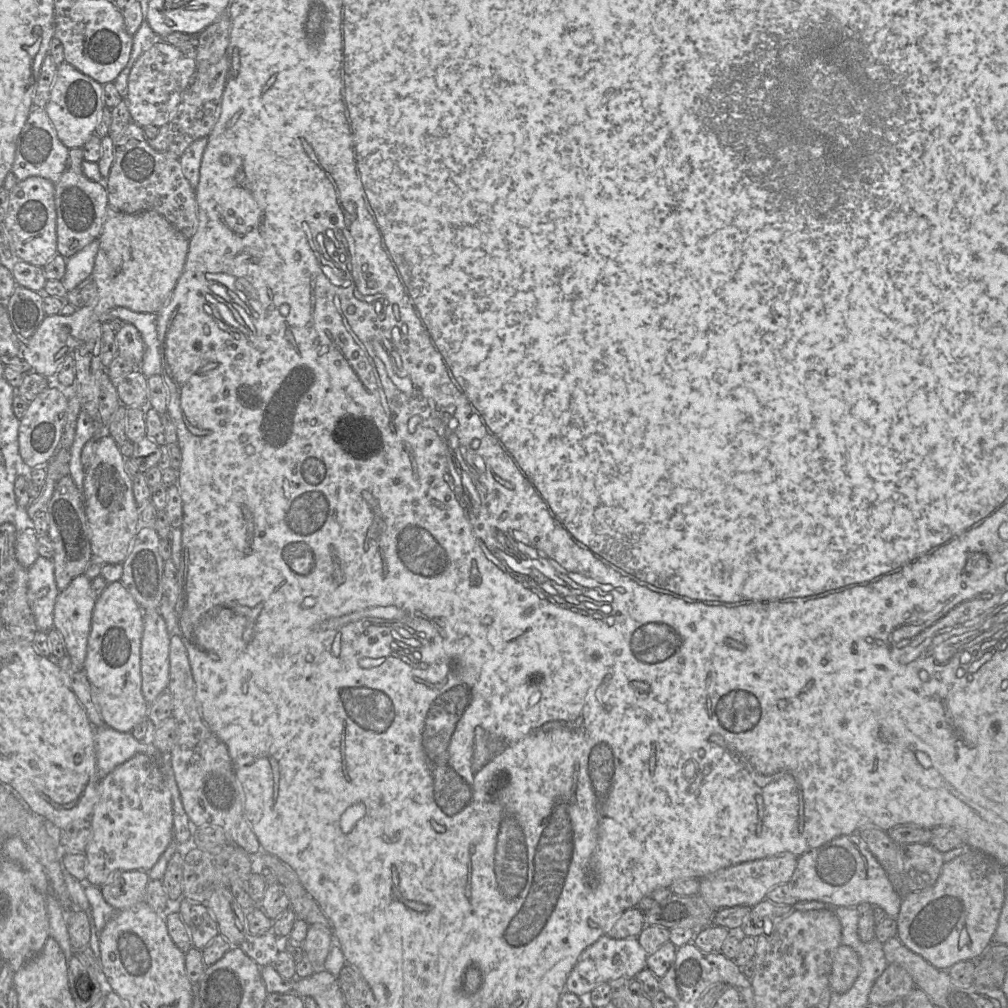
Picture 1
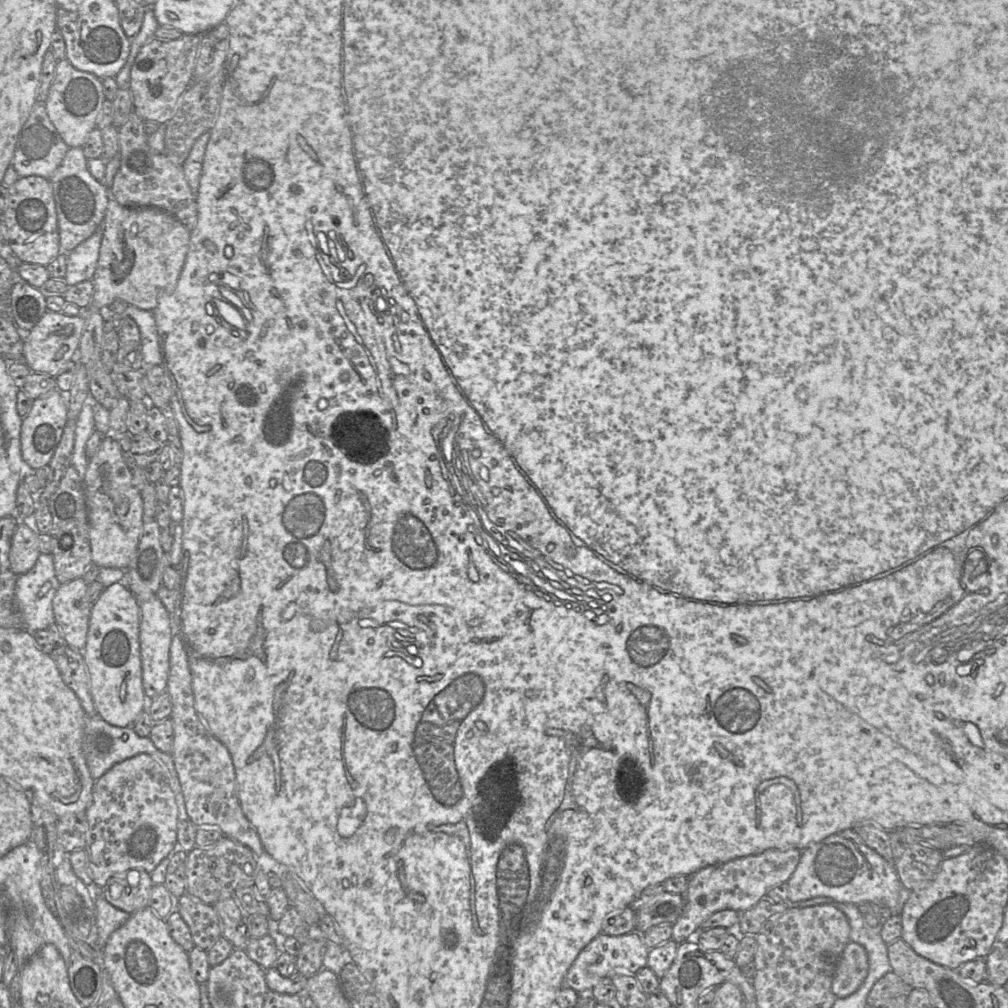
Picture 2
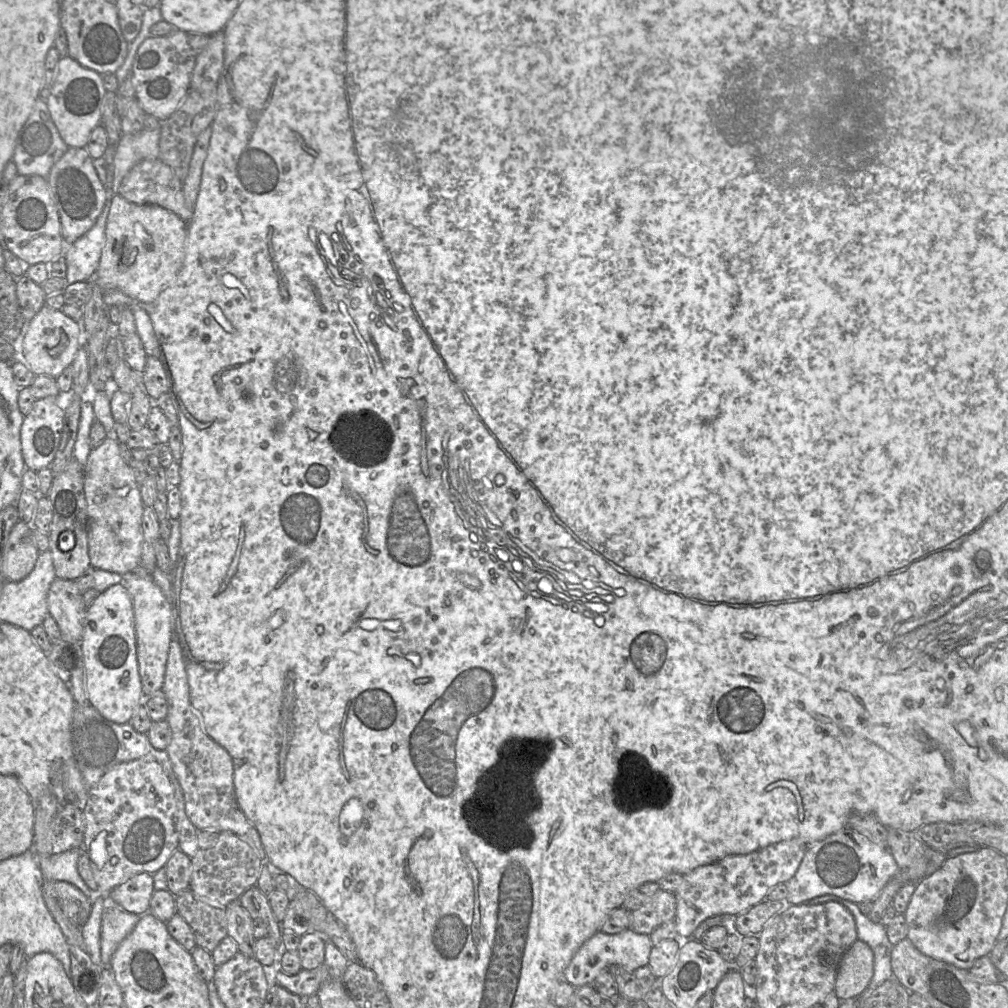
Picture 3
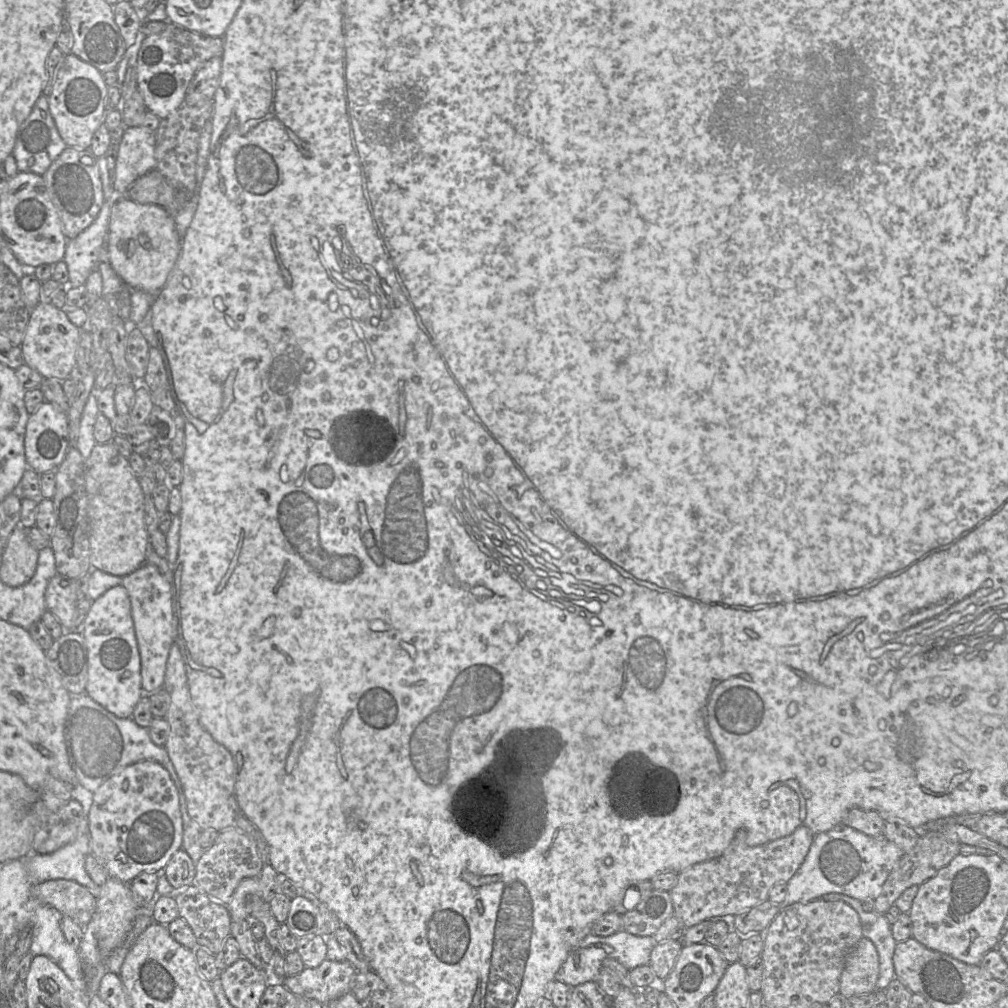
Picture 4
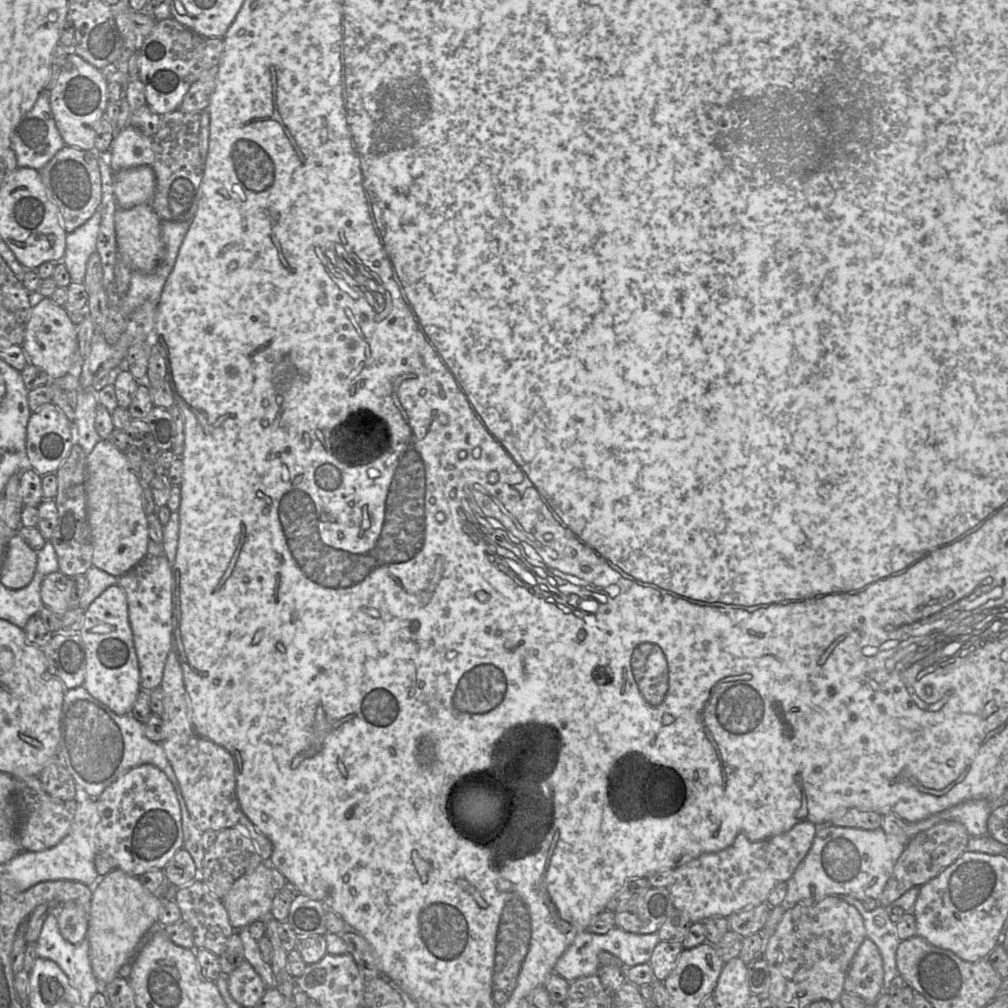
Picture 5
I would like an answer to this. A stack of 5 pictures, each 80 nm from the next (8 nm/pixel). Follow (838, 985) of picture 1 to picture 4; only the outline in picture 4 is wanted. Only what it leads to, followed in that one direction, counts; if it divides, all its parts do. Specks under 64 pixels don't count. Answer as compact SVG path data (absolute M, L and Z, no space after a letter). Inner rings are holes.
M862 937L848 954L840 978L842 998L865 995L876 989L879 957L873 942Z

